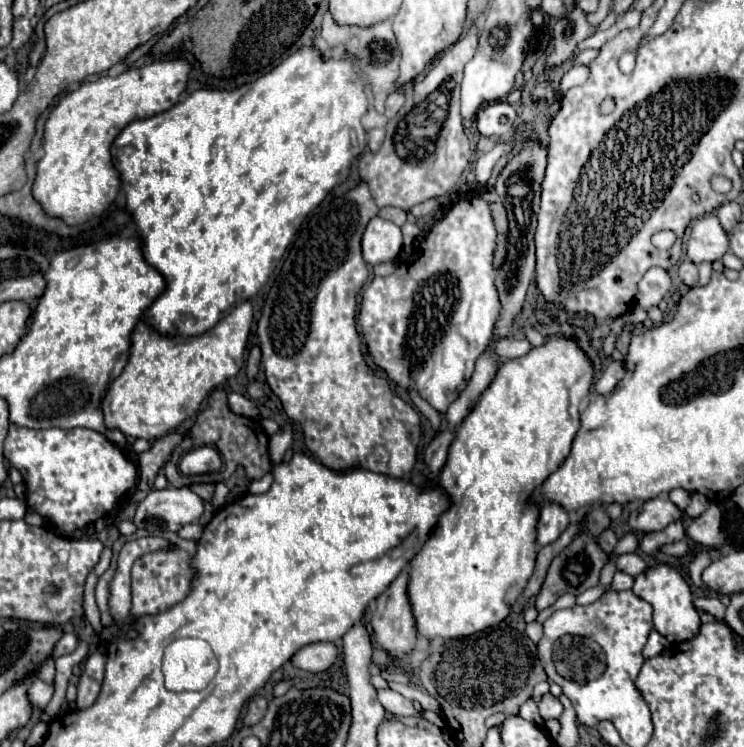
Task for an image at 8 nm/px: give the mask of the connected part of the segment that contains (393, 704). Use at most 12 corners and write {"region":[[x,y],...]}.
{"region":[[392,688],[378,690],[378,700],[396,716],[418,714],[414,704]]}

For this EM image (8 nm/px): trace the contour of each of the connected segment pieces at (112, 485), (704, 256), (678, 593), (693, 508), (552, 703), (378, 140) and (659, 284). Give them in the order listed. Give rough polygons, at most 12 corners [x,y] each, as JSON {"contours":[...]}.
{"contours":[[[10,424],[28,510],[62,532],[112,512],[138,468],[88,428]],[[716,214],[694,220],[686,250],[694,264],[728,250]],[[672,564],[646,568],[634,594],[670,642],[698,634],[694,596]],[[692,494],[684,510],[688,516],[700,516],[708,508],[708,498]],[[544,694],[538,710],[544,720],[560,718],[564,706],[556,696]],[[384,128],[368,132],[368,150],[376,154],[384,140]],[[650,268],[638,284],[634,306],[650,310],[670,290],[670,276]]]}

